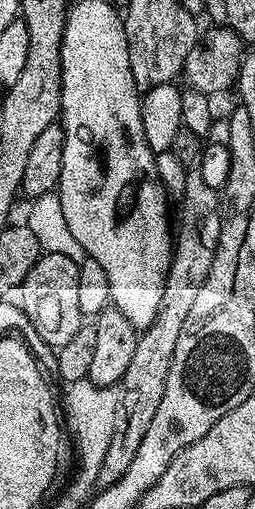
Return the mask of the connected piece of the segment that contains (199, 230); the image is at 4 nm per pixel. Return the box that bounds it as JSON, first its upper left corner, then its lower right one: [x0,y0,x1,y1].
[98,169,221,485]

